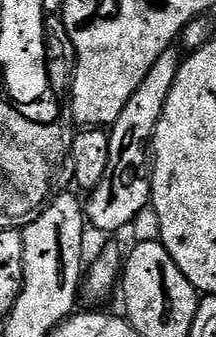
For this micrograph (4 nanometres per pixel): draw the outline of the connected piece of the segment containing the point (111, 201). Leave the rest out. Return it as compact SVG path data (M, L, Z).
M172 48L161 52L157 56L157 64L149 68L149 76L137 84L137 92L129 96L129 104L121 108L121 116L117 116L115 125L110 127L109 133L111 143L109 144L109 166L105 168L105 176L101 176L101 182L97 184L95 190L90 191L85 198L85 218L88 223L91 222L99 230L111 234L114 230L126 231L130 227L131 221L148 206L151 200L151 171L153 169L153 154L149 147L152 145L155 129L161 120L162 109L165 108L165 102L169 98L170 89L173 88L174 81L177 80L177 74L181 63L181 55L178 49Z

